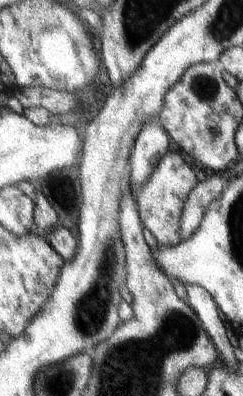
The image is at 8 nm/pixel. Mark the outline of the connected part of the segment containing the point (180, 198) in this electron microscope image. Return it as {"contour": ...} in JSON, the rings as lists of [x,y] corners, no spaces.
{"contour":[[[169,150],[157,160],[157,166],[153,168],[149,180],[139,186],[136,193],[136,202],[139,217],[143,227],[149,229],[158,245],[169,248],[180,244],[179,222],[180,217],[191,190],[198,180],[193,169],[182,158],[180,153]]]}

